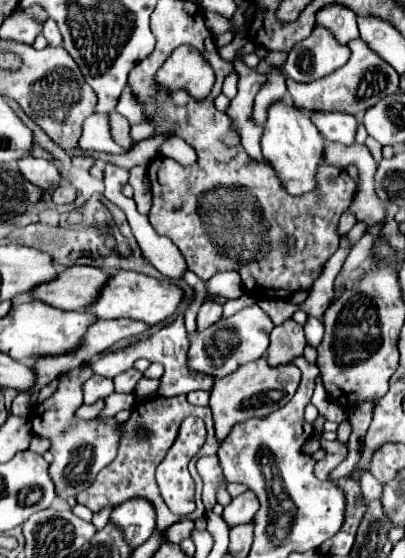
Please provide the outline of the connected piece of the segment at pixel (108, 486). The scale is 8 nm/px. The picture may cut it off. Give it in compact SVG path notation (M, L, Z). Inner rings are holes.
M158 395L158 397L152 397L152 399L146 399L146 401L138 403L138 405L132 409L130 419L124 423L124 435L122 435L122 443L120 443L120 447L118 447L116 459L114 459L106 469L100 471L100 475L96 477L96 481L94 481L86 491L82 491L82 493L78 495L78 503L80 503L80 505L86 505L90 511L100 511L100 509L106 507L106 505L116 507L116 505L120 505L122 501L126 501L126 499L130 499L130 497L144 497L144 499L148 499L148 501L154 505L154 509L156 509L156 515L158 515L158 519L156 519L156 529L158 529L158 531L162 531L162 529L170 527L172 523L180 521L182 517L180 517L180 515L172 515L170 509L166 507L166 503L164 503L164 499L162 499L162 495L160 495L160 491L158 491L158 483L156 483L156 479L154 479L154 469L156 469L156 465L166 457L166 451L172 447L172 443L174 443L174 439L176 439L176 435L178 435L178 429L180 429L182 419L190 416L204 419L206 431L208 431L206 443L204 443L202 451L191 459L188 468L195 482L195 504L198 505L198 507L188 515L188 519L198 519L198 517L202 517L202 515L204 515L204 504L202 502L203 481L196 470L196 463L200 455L214 455L214 453L218 451L218 443L216 443L214 431L212 431L212 429L214 429L214 423L212 423L210 409L208 409L208 407L194 407L194 405L190 405L188 399L186 399L186 395L176 395L176 397L162 397L162 395ZM138 427L146 431L144 437L138 435L138 431L140 431Z

